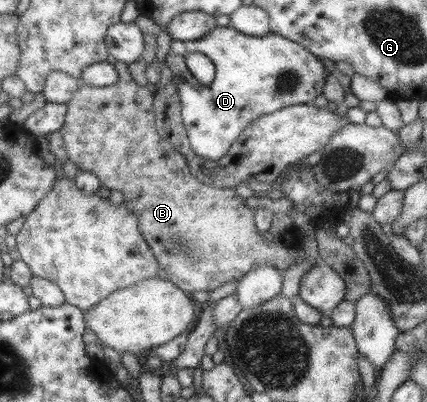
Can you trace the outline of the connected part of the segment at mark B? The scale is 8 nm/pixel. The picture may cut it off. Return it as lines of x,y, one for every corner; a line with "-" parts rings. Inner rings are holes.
116,61
114,66
119,75
115,84
106,87
80,85
72,94
65,104
65,118
57,132
62,136
67,160
74,164
77,171
92,172
101,186
123,194
123,204
135,217
142,239
146,240
168,280
184,292
209,292
225,282
239,279
254,266
268,264
280,270
294,266
294,250
282,242
267,241
264,234
257,232
253,212
244,205
244,200
236,195
234,189
205,185
190,174
185,156
157,134
153,93
132,80
126,63

